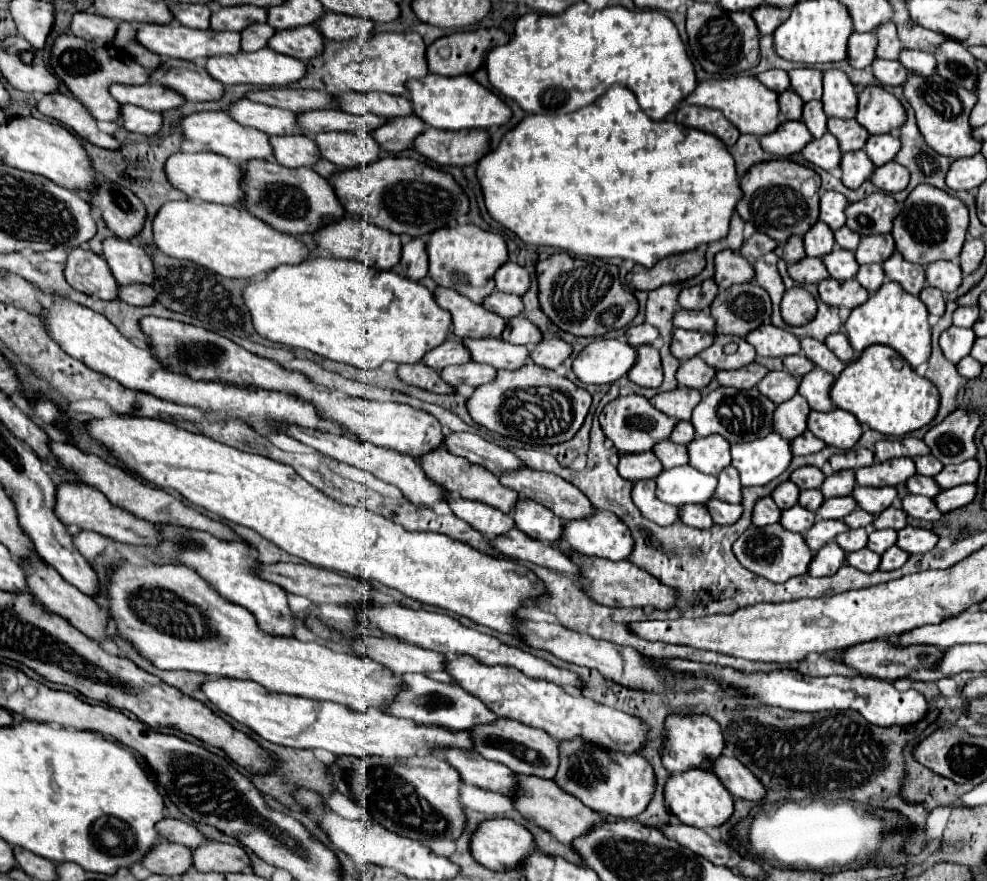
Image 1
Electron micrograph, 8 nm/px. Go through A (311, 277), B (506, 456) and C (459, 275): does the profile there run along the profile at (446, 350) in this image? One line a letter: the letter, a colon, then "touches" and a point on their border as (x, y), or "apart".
A: touches (435, 348)
B: apart
C: apart

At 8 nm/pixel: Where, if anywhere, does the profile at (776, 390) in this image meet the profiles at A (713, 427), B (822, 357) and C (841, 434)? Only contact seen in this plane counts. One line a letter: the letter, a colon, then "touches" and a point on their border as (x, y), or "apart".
A: touches (766, 396)
B: apart
C: apart

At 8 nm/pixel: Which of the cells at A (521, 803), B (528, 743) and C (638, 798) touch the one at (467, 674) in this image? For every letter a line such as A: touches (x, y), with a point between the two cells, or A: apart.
A: apart
B: touches (532, 726)
C: touches (599, 746)

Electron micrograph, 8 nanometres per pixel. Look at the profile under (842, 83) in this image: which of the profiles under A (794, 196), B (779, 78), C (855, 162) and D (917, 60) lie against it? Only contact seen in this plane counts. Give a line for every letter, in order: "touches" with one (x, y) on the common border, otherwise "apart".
A: apart
B: apart
C: apart
D: apart

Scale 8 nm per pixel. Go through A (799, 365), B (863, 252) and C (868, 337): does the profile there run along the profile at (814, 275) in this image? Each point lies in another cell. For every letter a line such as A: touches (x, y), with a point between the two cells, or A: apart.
A: apart
B: apart
C: apart

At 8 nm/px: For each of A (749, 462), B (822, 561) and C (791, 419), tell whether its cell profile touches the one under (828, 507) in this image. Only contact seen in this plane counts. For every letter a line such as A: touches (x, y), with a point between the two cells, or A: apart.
A: apart
B: apart
C: apart

